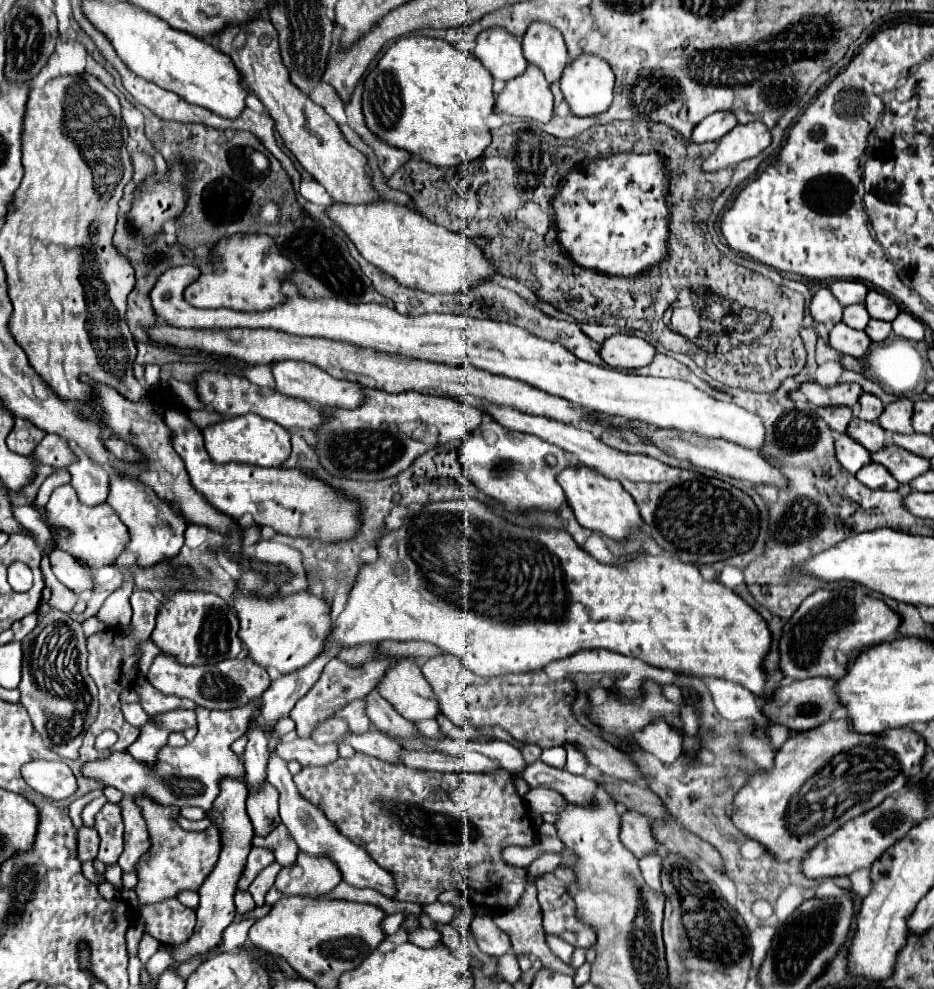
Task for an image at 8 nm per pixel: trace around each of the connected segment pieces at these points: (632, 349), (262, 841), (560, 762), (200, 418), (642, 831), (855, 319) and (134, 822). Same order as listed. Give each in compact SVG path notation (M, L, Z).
M612 335L608 337L602 345L600 345L600 357L608 367L620 367L620 369L638 369L648 365L654 355L656 349L634 335Z
M280 823L278 827L265 837L254 835L252 846L272 849L276 853L276 863L280 867L290 867L296 863L296 855L300 853L298 845L294 843L292 835L288 833L286 825Z
M550 747L550 749L544 749L542 751L542 757L540 757L544 763L548 765L554 765L554 767L566 767L566 749L564 747Z
M208 409L188 411L188 417L190 417L190 421L194 421L194 425L196 425L196 427L200 427L200 429L204 429L204 427L208 427L208 425L212 425L212 423L222 421L222 417L220 417L218 413L208 411Z
M622 811L620 815L620 841L636 855L636 857L644 857L650 853L658 851L658 843L652 837L652 829L650 829L650 819L634 813L634 811Z
M848 305L848 307L844 307L842 321L852 329L864 329L870 321L870 315L864 309L864 305Z
M124 797L120 801L122 817L124 817L124 851L118 859L122 871L134 871L136 861L150 849L150 835L146 827L146 819L142 809L134 803L132 797Z

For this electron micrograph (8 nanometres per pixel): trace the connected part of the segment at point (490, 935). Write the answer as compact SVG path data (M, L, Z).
M490 915L474 917L472 929L474 929L474 937L476 937L476 943L478 943L482 953L500 957L500 955L504 955L504 953L508 953L512 949L510 937L502 929L498 929L494 925Z

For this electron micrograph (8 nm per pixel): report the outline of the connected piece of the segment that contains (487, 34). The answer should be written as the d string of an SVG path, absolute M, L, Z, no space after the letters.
M486 29L480 33L474 57L498 81L510 81L522 75L528 67L520 41L510 33L504 33L504 29Z

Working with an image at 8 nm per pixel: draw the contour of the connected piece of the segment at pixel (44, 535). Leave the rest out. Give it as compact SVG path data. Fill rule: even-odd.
M30 506L12 507L12 513L23 526L34 533L34 538L39 542L38 547L43 553L42 544L51 538L51 533L45 523L40 519L39 513Z

